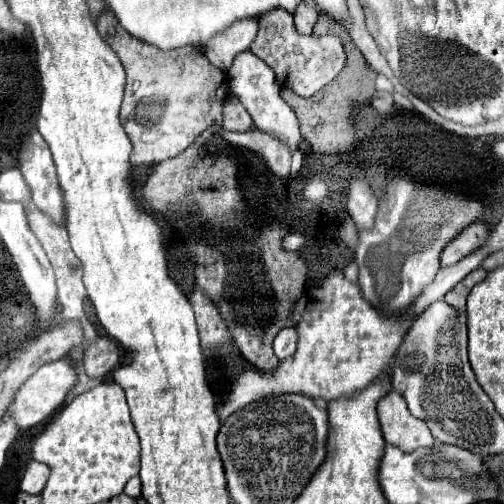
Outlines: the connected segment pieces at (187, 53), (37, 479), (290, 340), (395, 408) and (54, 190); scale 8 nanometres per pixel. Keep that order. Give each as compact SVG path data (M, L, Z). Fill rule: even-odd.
M105 8L97 16L97 28L117 52L127 72L121 124L133 144L131 164L159 164L181 154L201 132L223 126L223 106L229 98L227 74L203 56L203 48L185 46L177 50L153 50L147 42L123 32L111 8ZM115 30L125 36L115 38Z
M31 460L21 480L21 490L29 494L41 494L47 484L49 474L51 474L51 468L47 468L47 464L39 464L37 460Z
M285 328L275 336L273 348L275 348L275 356L279 360L285 360L287 356L295 354L295 342L297 342L297 332L295 328Z
M391 390L385 398L381 398L377 404L377 414L387 444L393 444L403 452L435 444L435 438L431 436L427 424L411 416L399 392Z
M33 130L21 144L17 164L27 184L31 186L35 206L55 224L65 224L63 192L59 192L59 184L55 180L51 150L47 148L47 142L39 136L37 130Z

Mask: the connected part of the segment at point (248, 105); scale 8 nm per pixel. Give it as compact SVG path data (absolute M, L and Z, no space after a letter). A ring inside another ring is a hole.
M245 50L239 56L235 56L231 68L229 68L229 84L231 84L231 92L239 98L239 102L245 106L245 110L249 112L253 126L273 138L277 138L279 142L283 142L291 152L299 150L301 144L301 134L299 134L299 124L297 124L297 116L295 112L285 104L285 100L281 98L281 86L275 80L275 74L271 72L271 68L267 68L267 64L263 64L263 60L259 60L253 52Z

